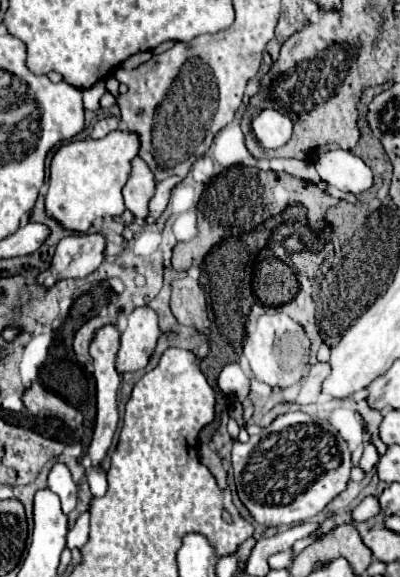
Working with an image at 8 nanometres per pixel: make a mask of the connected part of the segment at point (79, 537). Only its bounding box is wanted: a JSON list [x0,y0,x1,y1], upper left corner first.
[67,511,89,549]

